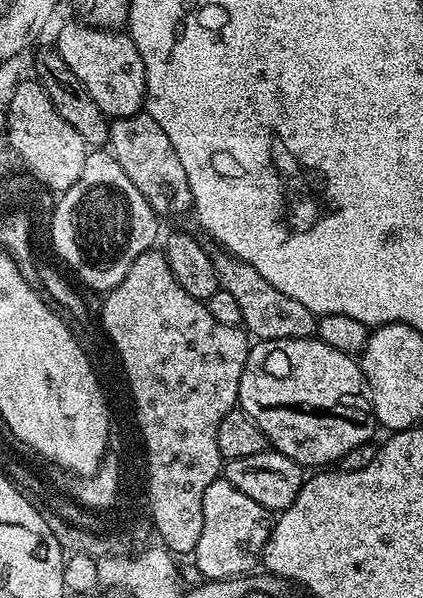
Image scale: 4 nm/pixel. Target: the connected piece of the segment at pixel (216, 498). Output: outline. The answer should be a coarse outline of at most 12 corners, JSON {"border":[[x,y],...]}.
{"border":[[219,477],[191,561],[205,580],[252,575],[270,511]]}

